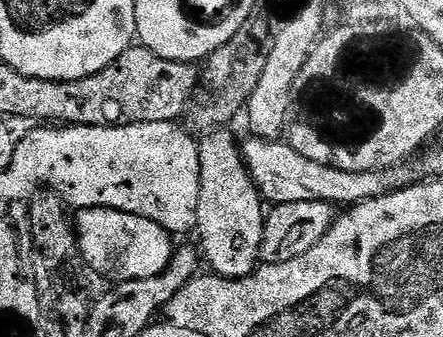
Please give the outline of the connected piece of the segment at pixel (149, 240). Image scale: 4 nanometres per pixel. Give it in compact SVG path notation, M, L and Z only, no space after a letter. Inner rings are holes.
M115 208L81 209L76 216L76 231L85 267L107 276L110 282L159 276L175 250L175 245L170 244L171 233L166 229L148 218Z

